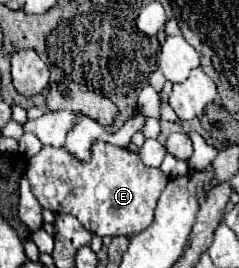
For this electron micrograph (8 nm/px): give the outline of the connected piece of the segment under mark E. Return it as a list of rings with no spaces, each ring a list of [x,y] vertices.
[[[96,142],[92,146],[88,164],[78,162],[66,148],[44,146],[30,158],[26,178],[42,208],[56,214],[72,214],[88,232],[98,236],[134,236],[146,230],[160,192],[168,184],[160,168],[148,168],[138,154],[108,142]]]

